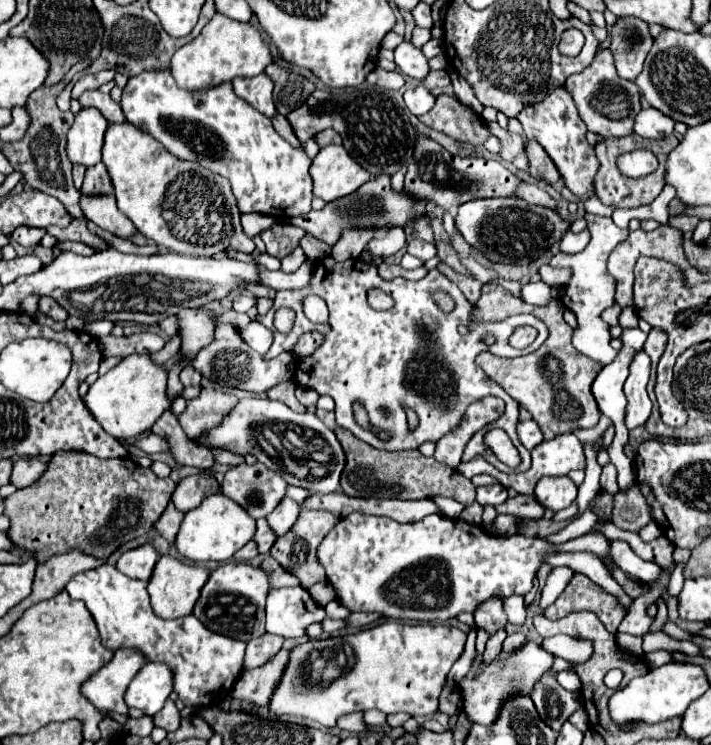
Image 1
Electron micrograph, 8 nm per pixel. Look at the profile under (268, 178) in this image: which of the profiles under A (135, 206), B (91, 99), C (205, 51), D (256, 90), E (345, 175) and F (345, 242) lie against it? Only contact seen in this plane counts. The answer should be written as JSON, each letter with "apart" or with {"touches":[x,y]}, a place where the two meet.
{"A":{"touches":[189,160]},"B":{"touches":[122,111]},"C":{"touches":[196,90]},"D":{"touches":[249,103]},"E":{"touches":[311,177]},"F":"apart"}

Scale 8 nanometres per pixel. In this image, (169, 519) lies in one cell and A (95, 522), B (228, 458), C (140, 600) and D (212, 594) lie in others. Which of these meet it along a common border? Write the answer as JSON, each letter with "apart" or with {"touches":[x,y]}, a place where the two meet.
{"A":{"touches":[161,513]},"B":"apart","C":"apart","D":"apart"}

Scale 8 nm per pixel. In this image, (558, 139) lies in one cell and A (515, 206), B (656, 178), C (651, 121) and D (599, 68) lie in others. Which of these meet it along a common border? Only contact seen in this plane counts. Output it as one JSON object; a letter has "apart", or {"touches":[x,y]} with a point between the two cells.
{"A":"apart","B":{"touches":[596,168]},"C":"apart","D":{"touches":[576,107]}}

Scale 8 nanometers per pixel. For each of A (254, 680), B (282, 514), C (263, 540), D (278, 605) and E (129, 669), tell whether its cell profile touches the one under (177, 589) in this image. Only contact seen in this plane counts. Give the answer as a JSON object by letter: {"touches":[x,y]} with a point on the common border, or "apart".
{"A":"apart","B":"apart","C":"apart","D":"apart","E":"apart"}

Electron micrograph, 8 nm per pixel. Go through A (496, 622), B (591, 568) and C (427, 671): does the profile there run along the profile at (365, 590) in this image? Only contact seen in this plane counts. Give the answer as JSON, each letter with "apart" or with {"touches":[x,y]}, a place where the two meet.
{"A":{"touches":[487,601]},"B":{"touches":[601,562]},"C":{"touches":[441,623]}}

